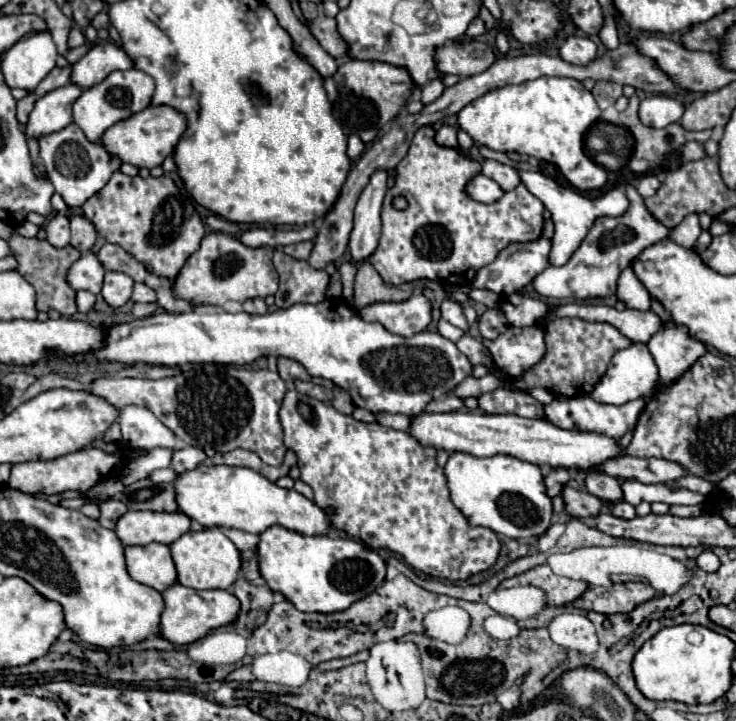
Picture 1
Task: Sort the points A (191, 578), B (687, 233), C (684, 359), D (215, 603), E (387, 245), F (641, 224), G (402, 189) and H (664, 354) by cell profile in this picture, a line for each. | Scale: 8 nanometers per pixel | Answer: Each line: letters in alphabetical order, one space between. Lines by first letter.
A
B
C H
D
E G
F

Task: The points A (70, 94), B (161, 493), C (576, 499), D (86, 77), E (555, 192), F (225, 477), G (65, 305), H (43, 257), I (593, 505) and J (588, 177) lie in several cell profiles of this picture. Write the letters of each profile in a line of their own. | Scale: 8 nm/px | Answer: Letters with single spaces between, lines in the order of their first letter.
A
B
C I
D
E
F
G H
J

